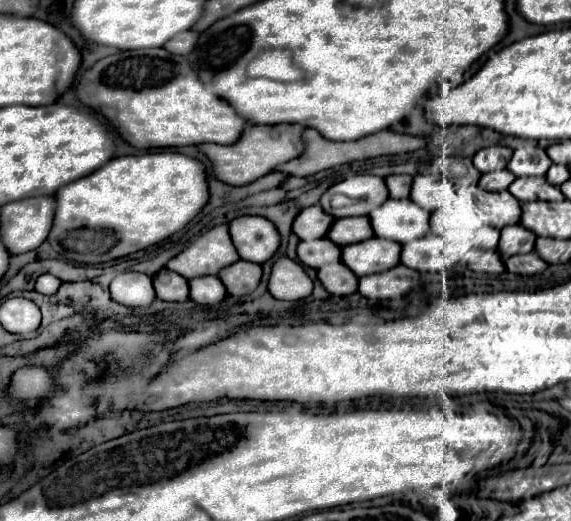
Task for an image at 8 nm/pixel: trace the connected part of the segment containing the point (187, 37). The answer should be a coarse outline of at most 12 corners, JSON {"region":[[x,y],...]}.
{"region":[[193,30],[173,36],[167,52],[185,56],[193,50],[199,34]]}

